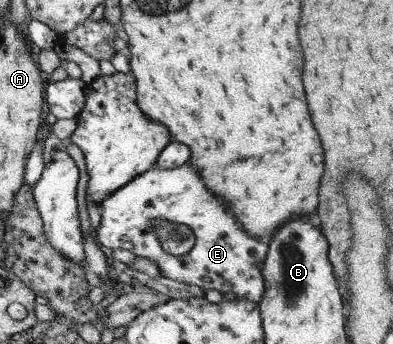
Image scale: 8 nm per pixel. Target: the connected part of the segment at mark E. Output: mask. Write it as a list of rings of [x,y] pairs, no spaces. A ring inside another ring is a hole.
[[[181,164],[173,169],[165,169],[154,165],[144,174],[137,175],[108,195],[99,205],[101,213],[100,226],[95,229],[94,237],[108,254],[116,249],[127,249],[137,258],[147,258],[157,266],[164,266],[161,275],[173,281],[183,282],[201,289],[217,289],[222,295],[235,293],[239,299],[245,298],[258,304],[265,293],[264,277],[261,264],[268,252],[267,243],[263,239],[251,237],[243,231],[243,227],[235,221],[229,207],[215,197],[203,183],[201,175],[191,165]],[[175,241],[183,247],[182,256],[169,256],[169,243]]]

